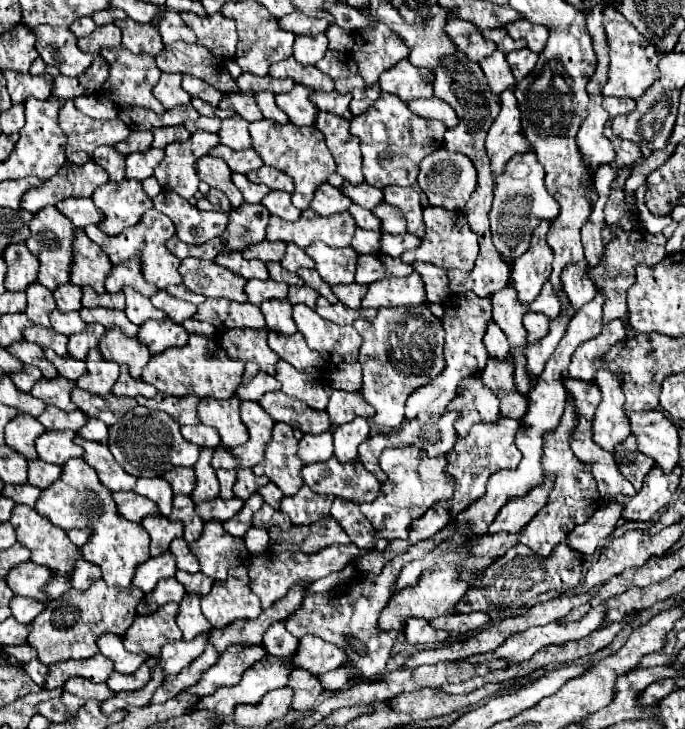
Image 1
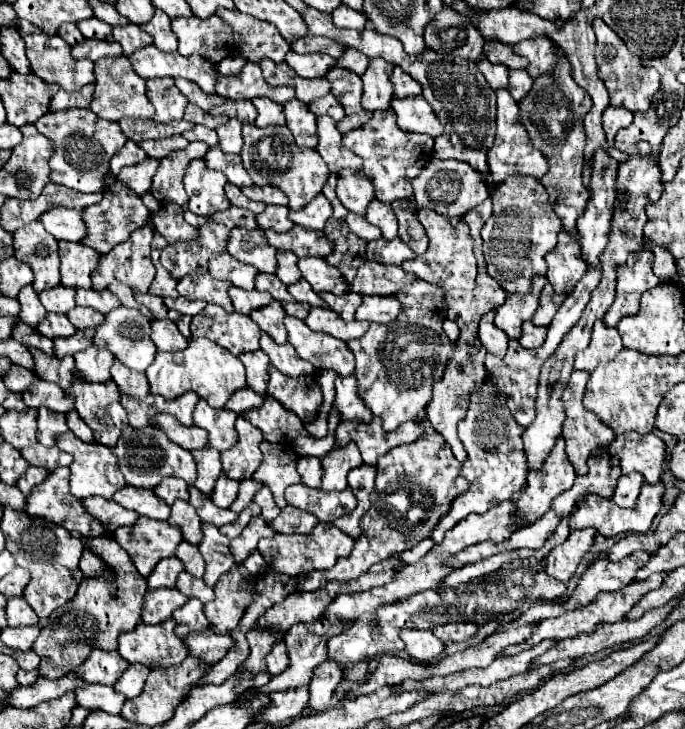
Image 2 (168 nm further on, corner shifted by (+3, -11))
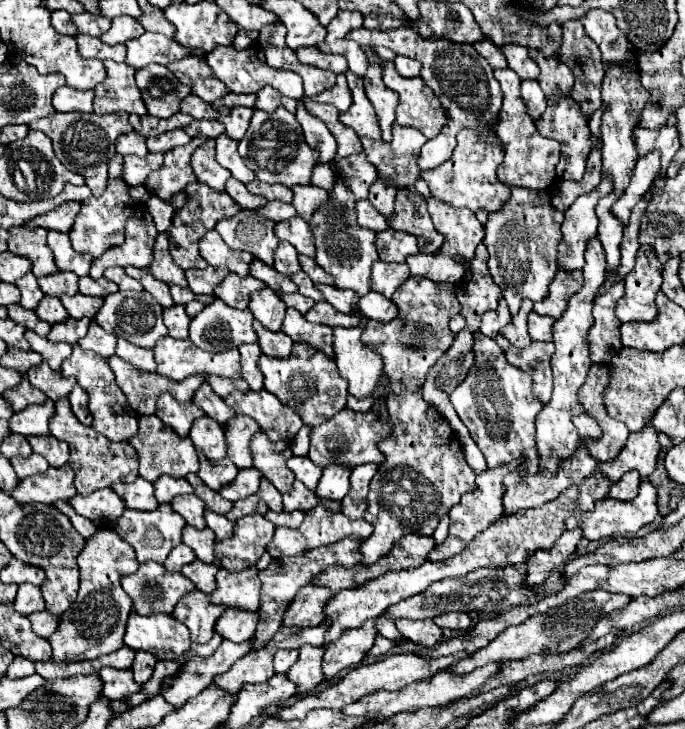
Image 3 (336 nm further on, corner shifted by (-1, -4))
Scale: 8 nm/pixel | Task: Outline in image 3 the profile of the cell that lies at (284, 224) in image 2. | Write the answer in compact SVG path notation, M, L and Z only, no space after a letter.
M268 202L266 206L258 208L258 212L262 216L268 216L274 222L282 222L282 220L290 220L296 216L296 210L292 204L284 204L284 202Z

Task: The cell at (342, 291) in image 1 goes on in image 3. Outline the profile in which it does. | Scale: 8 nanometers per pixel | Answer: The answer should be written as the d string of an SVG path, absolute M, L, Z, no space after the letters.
M316 284L316 288L322 292L324 300L330 302L336 310L344 312L344 314L350 314L352 312L352 300L354 300L354 294L348 292L348 290L338 290L338 288L332 288L332 286L324 286L324 284Z

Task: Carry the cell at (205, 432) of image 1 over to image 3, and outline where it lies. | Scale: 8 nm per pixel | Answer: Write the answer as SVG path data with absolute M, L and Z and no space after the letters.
M162 392L156 402L156 416L164 420L164 424L172 424L174 432L180 436L188 436L188 430L196 418L204 414L202 408L198 408L194 402L180 404L176 398L172 398L168 392Z

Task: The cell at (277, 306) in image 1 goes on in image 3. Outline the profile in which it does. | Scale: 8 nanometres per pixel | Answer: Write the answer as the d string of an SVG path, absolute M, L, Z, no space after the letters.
M262 288L262 290L256 290L250 296L248 310L254 314L256 320L262 322L264 328L276 332L282 326L286 306L284 306L284 302L270 288Z

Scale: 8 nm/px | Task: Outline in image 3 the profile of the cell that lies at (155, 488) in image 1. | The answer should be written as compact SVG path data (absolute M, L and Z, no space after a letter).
M136 478L132 484L116 482L116 484L112 484L112 490L124 500L126 508L130 508L130 510L158 508L158 502L154 498L154 486L150 482L146 482L144 478Z

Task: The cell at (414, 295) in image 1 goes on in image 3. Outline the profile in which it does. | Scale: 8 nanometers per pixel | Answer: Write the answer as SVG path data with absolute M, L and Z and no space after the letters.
M368 292L366 296L362 296L360 302L358 302L358 308L368 320L390 322L398 316L396 304L388 298L384 298L384 296L380 296L378 292Z

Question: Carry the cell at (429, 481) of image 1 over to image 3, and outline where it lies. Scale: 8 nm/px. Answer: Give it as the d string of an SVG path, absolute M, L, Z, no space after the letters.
M400 390L400 394L390 394L386 398L386 408L392 424L392 434L378 444L386 460L378 466L378 472L372 478L370 492L368 492L368 508L364 512L364 520L374 526L374 534L362 542L360 550L362 550L364 564L374 564L376 560L380 560L380 556L386 556L392 550L392 544L400 540L400 536L406 534L432 536L440 518L460 502L462 494L472 492L474 478L476 478L476 474L468 468L464 460L462 446L456 434L452 432L450 424L436 412L436 408L424 402L420 392Z

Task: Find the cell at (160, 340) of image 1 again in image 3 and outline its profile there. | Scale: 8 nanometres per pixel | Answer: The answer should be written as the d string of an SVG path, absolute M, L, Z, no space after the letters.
M170 306L164 308L164 324L170 332L172 338L176 340L184 340L188 338L188 326L190 326L190 316L186 314L186 306Z

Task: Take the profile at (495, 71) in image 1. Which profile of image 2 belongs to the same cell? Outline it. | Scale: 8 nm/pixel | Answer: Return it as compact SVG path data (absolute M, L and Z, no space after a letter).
M480 59L478 61L478 69L486 77L488 85L494 91L508 87L508 67L504 67L504 65L492 65L488 59Z

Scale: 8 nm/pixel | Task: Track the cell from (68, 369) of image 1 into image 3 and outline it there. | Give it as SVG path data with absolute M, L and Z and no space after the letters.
M26 330L24 338L28 340L30 348L36 350L36 352L40 352L40 356L42 356L42 358L50 364L50 368L56 370L56 372L60 372L62 360L68 358L70 352L72 352L72 346L68 346L68 344L54 344L54 342L38 336L38 334L32 332L32 330Z

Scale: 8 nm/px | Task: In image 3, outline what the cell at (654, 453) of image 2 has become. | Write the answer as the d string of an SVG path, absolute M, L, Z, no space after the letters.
M646 426L640 432L634 432L628 436L624 452L620 452L618 460L602 462L598 470L610 482L618 482L622 474L626 474L628 470L638 470L640 476L650 476L656 468L658 452L660 452L658 434L654 428Z

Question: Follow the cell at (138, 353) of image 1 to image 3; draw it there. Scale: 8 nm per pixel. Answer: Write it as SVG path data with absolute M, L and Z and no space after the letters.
M114 292L112 296L104 298L104 306L100 308L96 322L110 334L122 336L128 342L144 348L154 348L156 340L164 338L168 334L164 322L162 322L162 306L156 304L150 292Z

